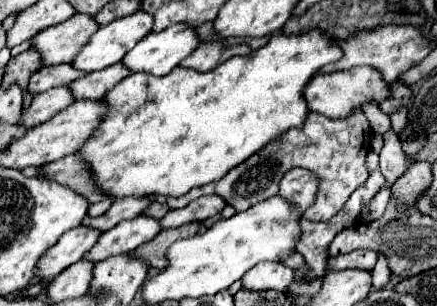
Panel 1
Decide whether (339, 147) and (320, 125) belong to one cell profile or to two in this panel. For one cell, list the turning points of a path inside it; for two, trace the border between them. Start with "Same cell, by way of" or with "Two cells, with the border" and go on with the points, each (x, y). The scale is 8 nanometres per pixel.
Same cell, by way of (324, 141)

